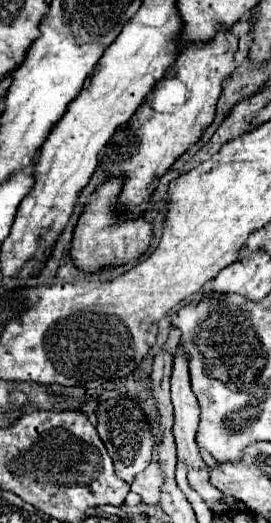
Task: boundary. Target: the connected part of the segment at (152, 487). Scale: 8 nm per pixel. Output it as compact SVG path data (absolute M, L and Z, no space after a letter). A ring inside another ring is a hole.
M151 463L145 471L141 471L135 481L131 483L131 491L141 495L141 499L155 507L159 505L159 491L161 491L161 485L163 485L163 473L159 469L159 463Z

